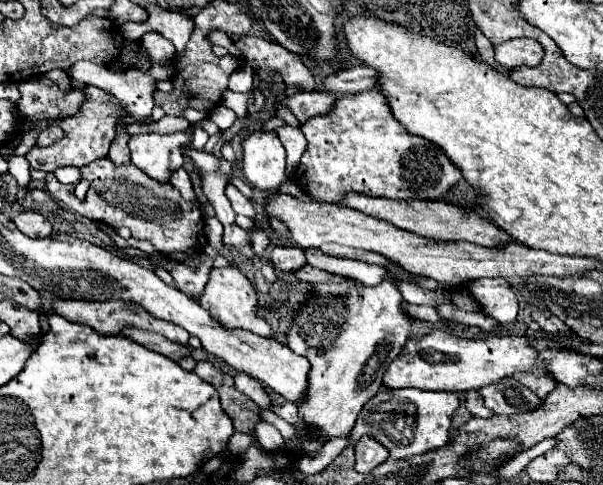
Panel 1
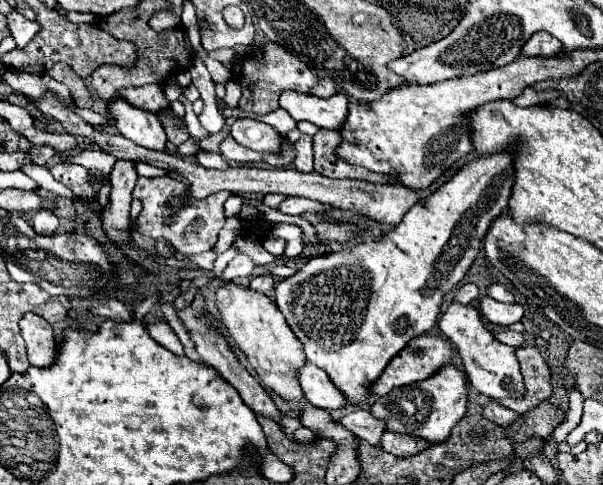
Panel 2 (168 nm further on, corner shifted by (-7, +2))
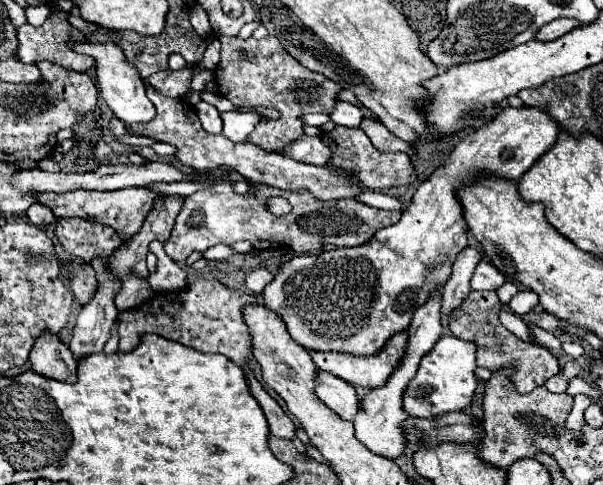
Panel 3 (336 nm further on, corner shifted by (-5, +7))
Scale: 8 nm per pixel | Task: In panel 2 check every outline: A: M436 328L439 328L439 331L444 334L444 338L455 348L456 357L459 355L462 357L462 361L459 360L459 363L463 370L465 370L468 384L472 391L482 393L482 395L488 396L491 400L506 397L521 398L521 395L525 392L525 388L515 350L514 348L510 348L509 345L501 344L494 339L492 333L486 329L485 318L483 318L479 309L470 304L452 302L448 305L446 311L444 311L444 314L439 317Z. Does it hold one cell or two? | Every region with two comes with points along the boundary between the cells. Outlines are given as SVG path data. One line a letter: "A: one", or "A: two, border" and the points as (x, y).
A: one

